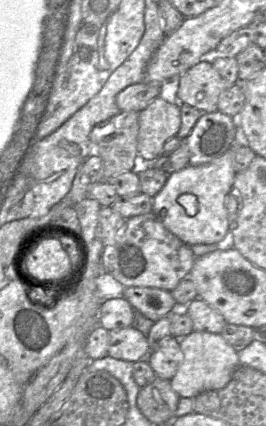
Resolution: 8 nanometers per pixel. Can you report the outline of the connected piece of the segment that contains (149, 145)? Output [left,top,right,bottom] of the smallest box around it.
[138,96,181,162]

